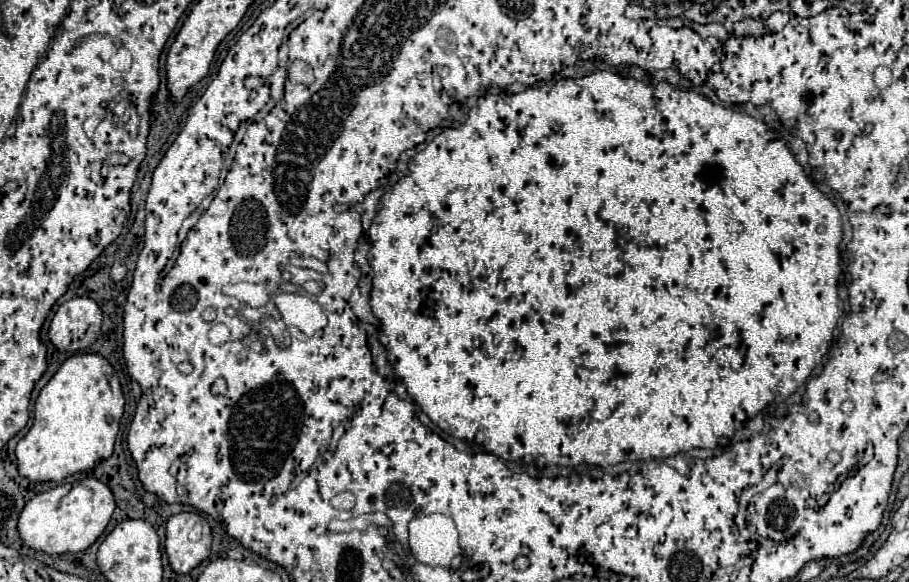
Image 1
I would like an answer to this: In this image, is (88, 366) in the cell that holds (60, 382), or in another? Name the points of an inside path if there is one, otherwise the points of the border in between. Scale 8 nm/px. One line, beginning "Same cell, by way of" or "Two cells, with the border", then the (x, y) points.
Same cell, by way of (59, 380), (76, 378)

